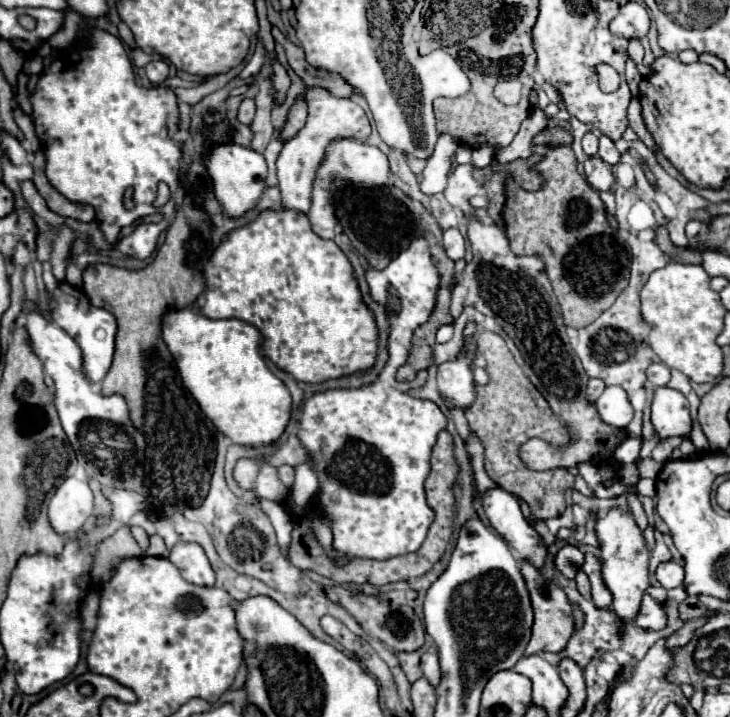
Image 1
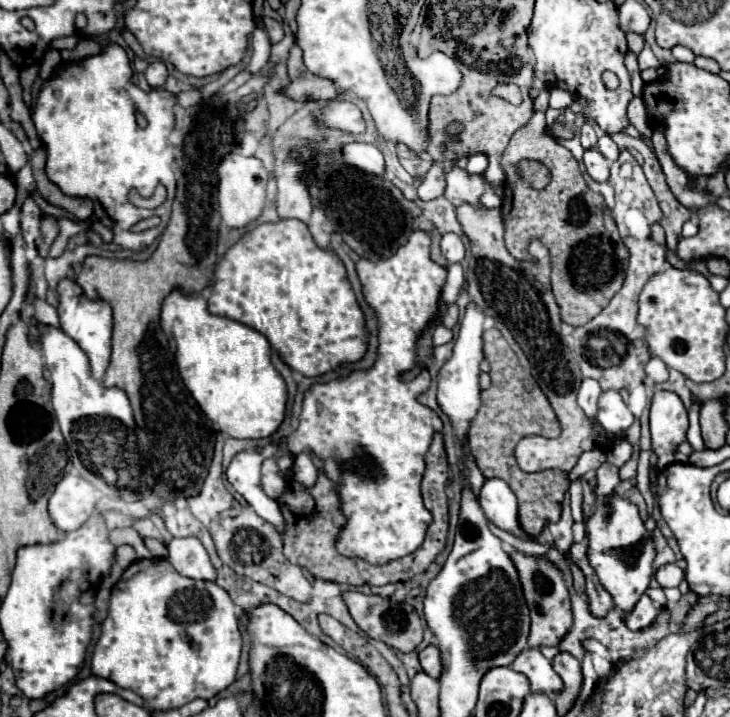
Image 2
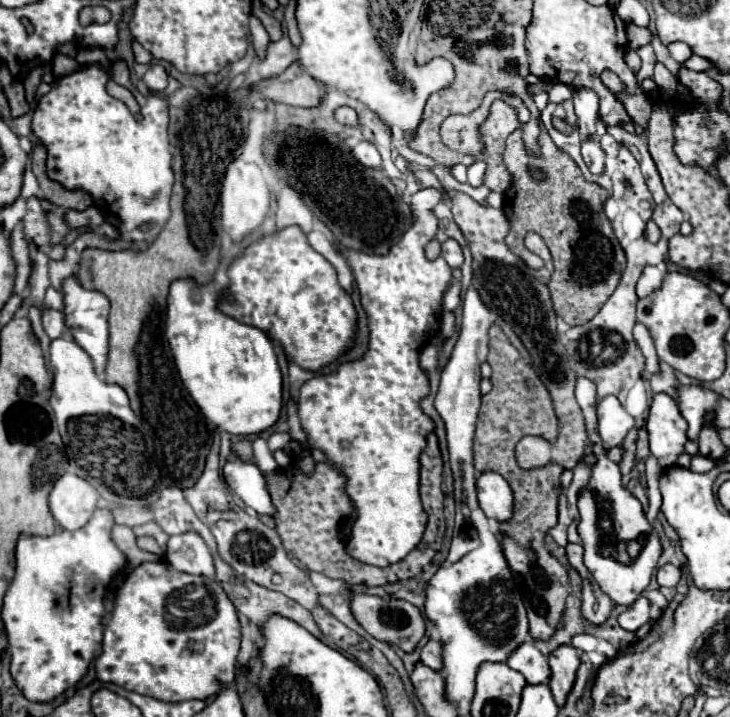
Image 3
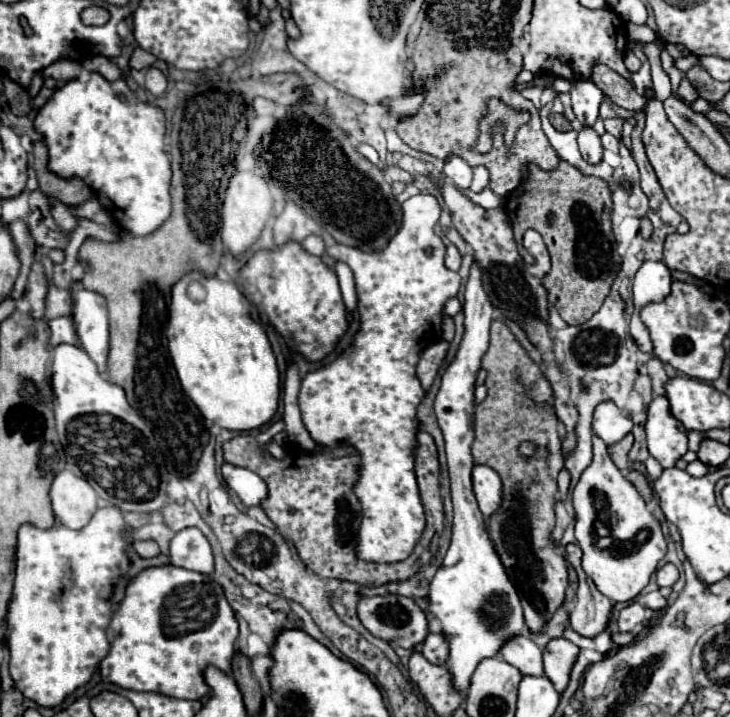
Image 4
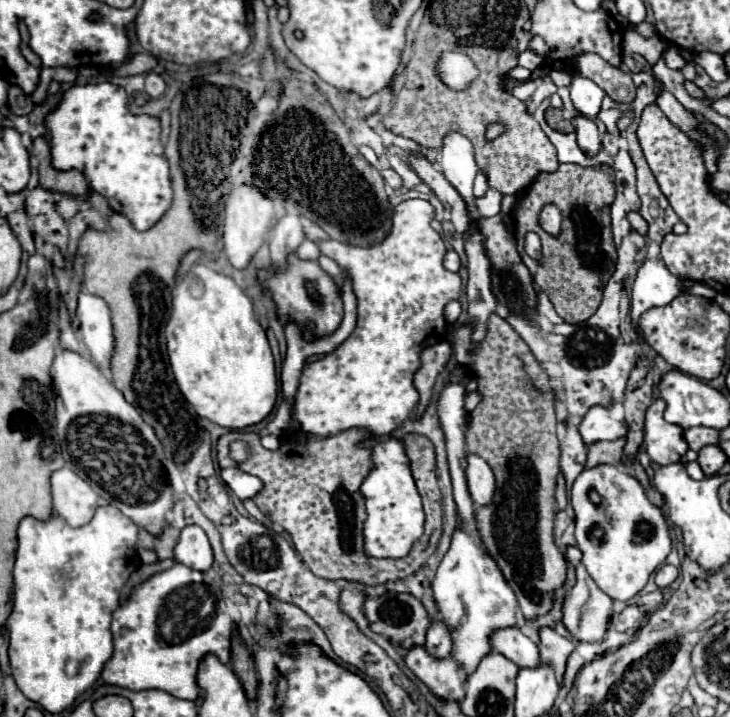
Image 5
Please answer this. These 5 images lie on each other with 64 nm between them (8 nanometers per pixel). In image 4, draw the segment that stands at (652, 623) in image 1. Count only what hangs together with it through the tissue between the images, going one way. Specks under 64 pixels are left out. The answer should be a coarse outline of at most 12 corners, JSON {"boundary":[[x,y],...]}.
{"boundary":[[638,602],[620,612],[618,626],[630,632],[644,624],[646,608]]}

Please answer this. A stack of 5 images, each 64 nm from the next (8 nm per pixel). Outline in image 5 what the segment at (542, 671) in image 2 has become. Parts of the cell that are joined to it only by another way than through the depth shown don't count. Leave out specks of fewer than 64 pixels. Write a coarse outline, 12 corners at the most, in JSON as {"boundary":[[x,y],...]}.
{"boundary":[[518,628],[492,636],[492,650],[518,668],[538,668],[538,646]]}

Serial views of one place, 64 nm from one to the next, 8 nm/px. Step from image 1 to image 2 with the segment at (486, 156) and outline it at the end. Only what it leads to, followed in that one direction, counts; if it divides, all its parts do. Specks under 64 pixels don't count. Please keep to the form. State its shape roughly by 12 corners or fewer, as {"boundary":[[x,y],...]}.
{"boundary":[[472,154],[468,160],[470,174],[482,174],[488,166],[486,154]]}

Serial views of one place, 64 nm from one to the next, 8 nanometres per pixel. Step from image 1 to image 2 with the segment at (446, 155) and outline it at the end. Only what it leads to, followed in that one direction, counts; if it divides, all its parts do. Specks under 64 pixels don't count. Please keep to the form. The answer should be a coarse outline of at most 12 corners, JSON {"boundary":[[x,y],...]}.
{"boundary":[[434,162],[418,186],[422,200],[442,196],[446,190],[444,168]]}

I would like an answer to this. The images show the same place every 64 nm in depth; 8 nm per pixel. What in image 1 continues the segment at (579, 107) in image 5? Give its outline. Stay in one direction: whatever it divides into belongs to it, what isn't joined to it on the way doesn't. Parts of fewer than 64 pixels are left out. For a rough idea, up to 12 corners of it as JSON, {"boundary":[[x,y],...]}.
{"boundary":[[592,132],[582,138],[582,148],[588,158],[596,156],[598,138]]}

